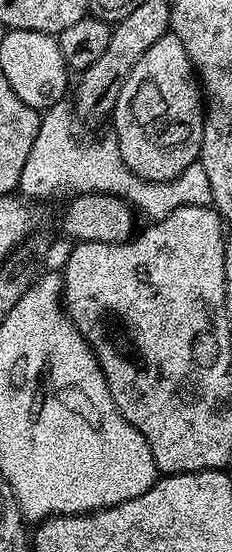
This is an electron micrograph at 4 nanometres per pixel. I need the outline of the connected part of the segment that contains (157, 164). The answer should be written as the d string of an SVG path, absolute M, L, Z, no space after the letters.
M173 33L164 34L162 38L155 40L155 44L151 44L151 48L147 48L147 52L143 52L143 56L139 56L139 64L135 64L135 68L131 68L131 76L127 76L127 80L119 92L119 100L115 100L115 108L111 115L111 123L112 122L113 130L117 133L117 135L115 135L115 141L121 153L123 164L127 164L127 168L131 172L135 172L140 178L144 178L146 182L166 182L172 178L178 178L183 172L183 168L187 168L193 162L200 159L203 128L205 127L203 91L199 85L199 79L191 64L191 60L187 56L187 48L183 48L183 44L179 44L179 40Z

